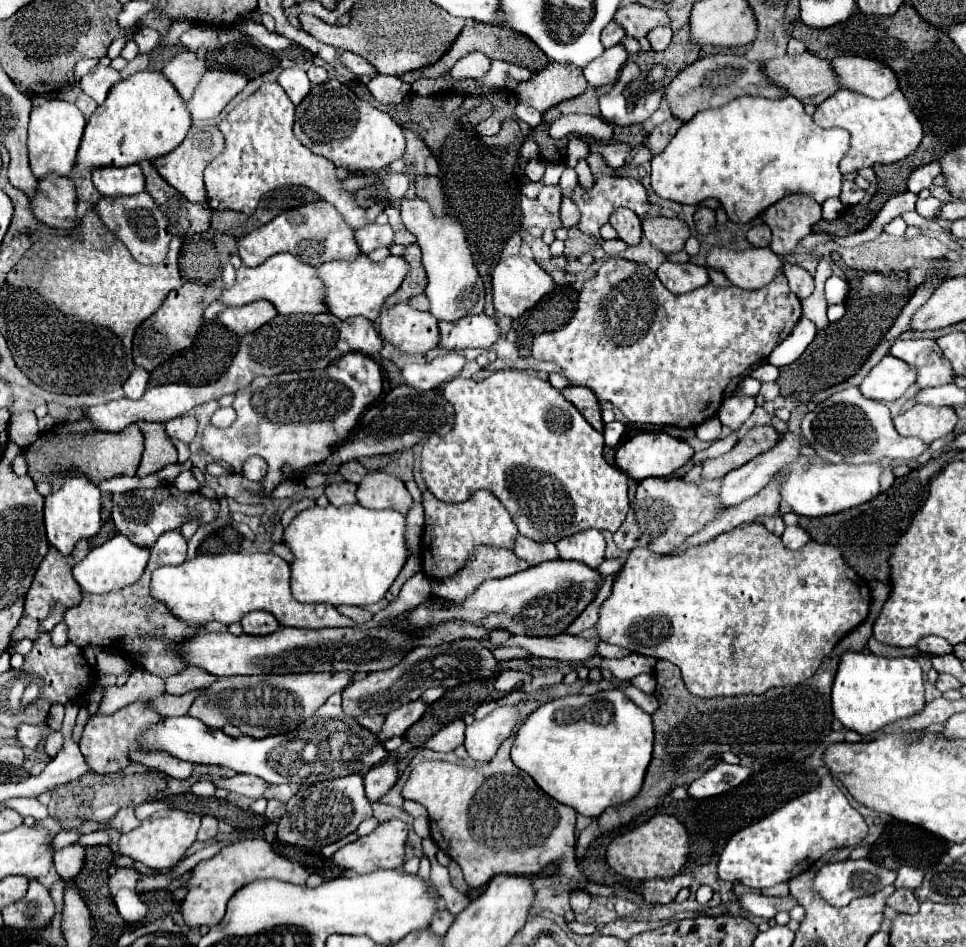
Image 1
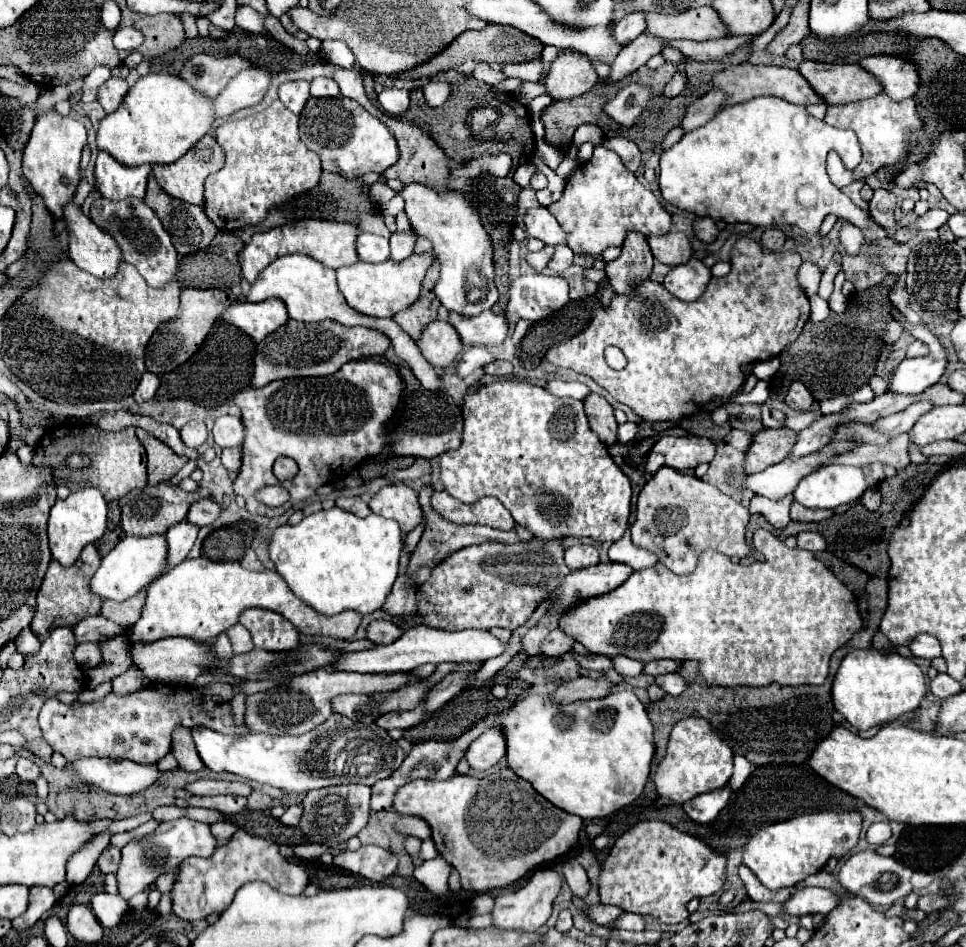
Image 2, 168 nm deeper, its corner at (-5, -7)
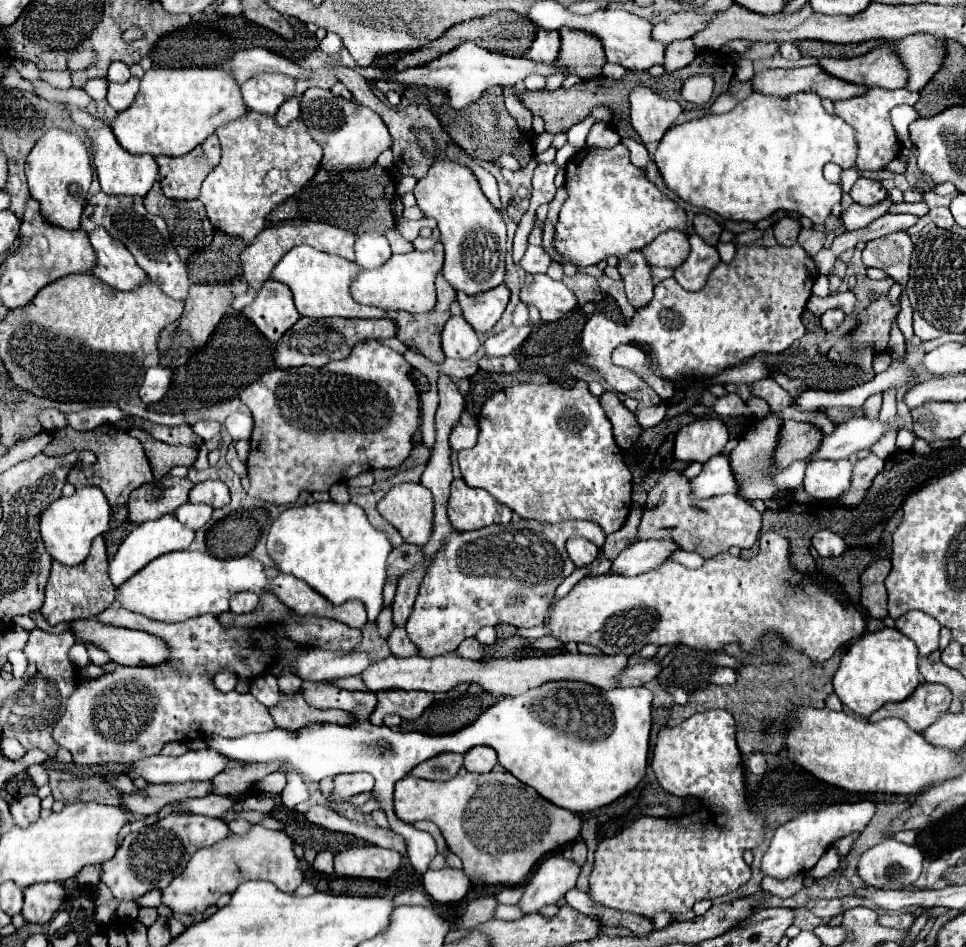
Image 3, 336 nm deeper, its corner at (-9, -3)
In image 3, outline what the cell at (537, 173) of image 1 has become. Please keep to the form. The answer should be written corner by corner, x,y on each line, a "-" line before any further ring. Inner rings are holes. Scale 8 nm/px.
554,162
550,164
538,164
534,178
532,178
532,196
530,196
530,214
534,216
536,208
544,202
550,202
556,194
556,186
554,186
554,176
558,172
558,166

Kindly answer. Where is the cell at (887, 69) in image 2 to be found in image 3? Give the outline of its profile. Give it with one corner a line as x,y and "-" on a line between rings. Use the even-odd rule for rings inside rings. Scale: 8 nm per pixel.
912,34
894,42
900,60
910,72
908,88
922,90
940,70
946,56
946,40
932,34

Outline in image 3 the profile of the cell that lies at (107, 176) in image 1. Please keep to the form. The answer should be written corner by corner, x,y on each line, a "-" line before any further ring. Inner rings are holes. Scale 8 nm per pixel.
76,110
76,112
72,112
72,120
86,132
88,140
92,142
92,158
94,158
94,166
96,166
96,172
98,172
102,192
114,194
114,196
120,196
120,194
146,196
148,190
152,188
152,184
158,180
158,166
156,166
154,156
150,156
150,154
136,156
136,154
126,152
118,144
112,128
108,124
104,124
100,118
96,118
88,112

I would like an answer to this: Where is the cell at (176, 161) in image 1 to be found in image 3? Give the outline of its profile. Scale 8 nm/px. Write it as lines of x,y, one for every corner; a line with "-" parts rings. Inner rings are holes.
210,136
190,154
178,158
158,156
156,162
160,166
162,192
174,200
194,200
198,198
204,178
220,162
220,144
216,136

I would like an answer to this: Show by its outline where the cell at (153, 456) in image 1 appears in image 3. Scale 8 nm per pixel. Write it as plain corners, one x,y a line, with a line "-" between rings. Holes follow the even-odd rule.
130,428
128,434
142,442
156,480
166,476
174,466
190,468
194,464
194,460
198,458
198,448
194,448
194,446
172,446
172,444
152,438
148,432
144,432
140,428

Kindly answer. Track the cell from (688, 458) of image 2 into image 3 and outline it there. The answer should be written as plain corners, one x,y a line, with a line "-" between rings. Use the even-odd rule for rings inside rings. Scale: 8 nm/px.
704,418
680,428
674,456
682,462
706,462
720,454
728,442
728,428
722,420

